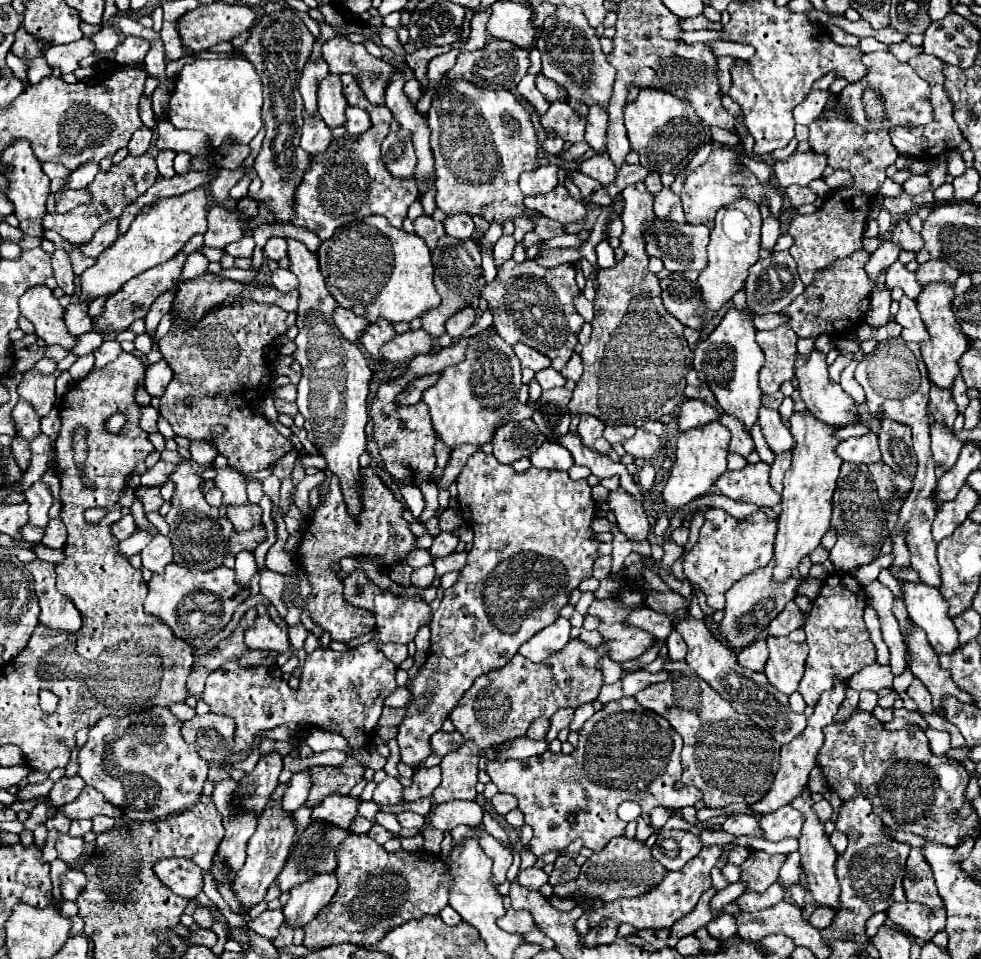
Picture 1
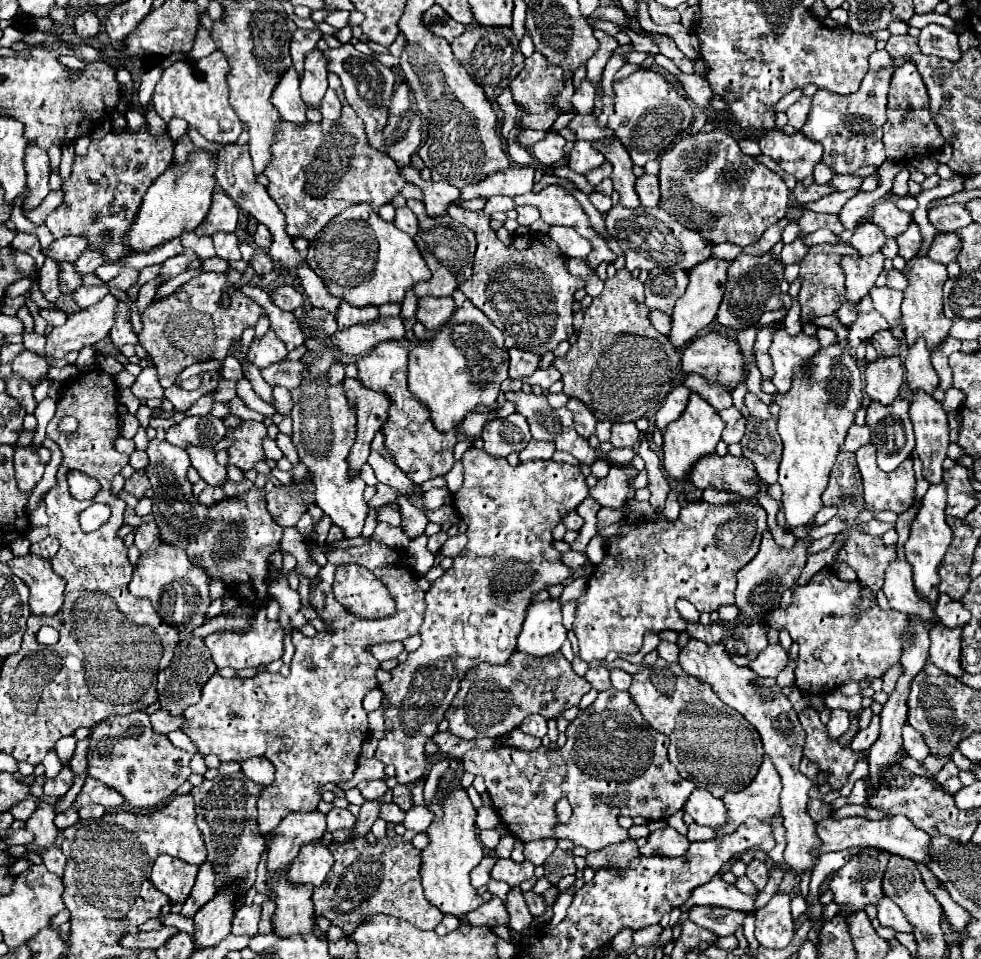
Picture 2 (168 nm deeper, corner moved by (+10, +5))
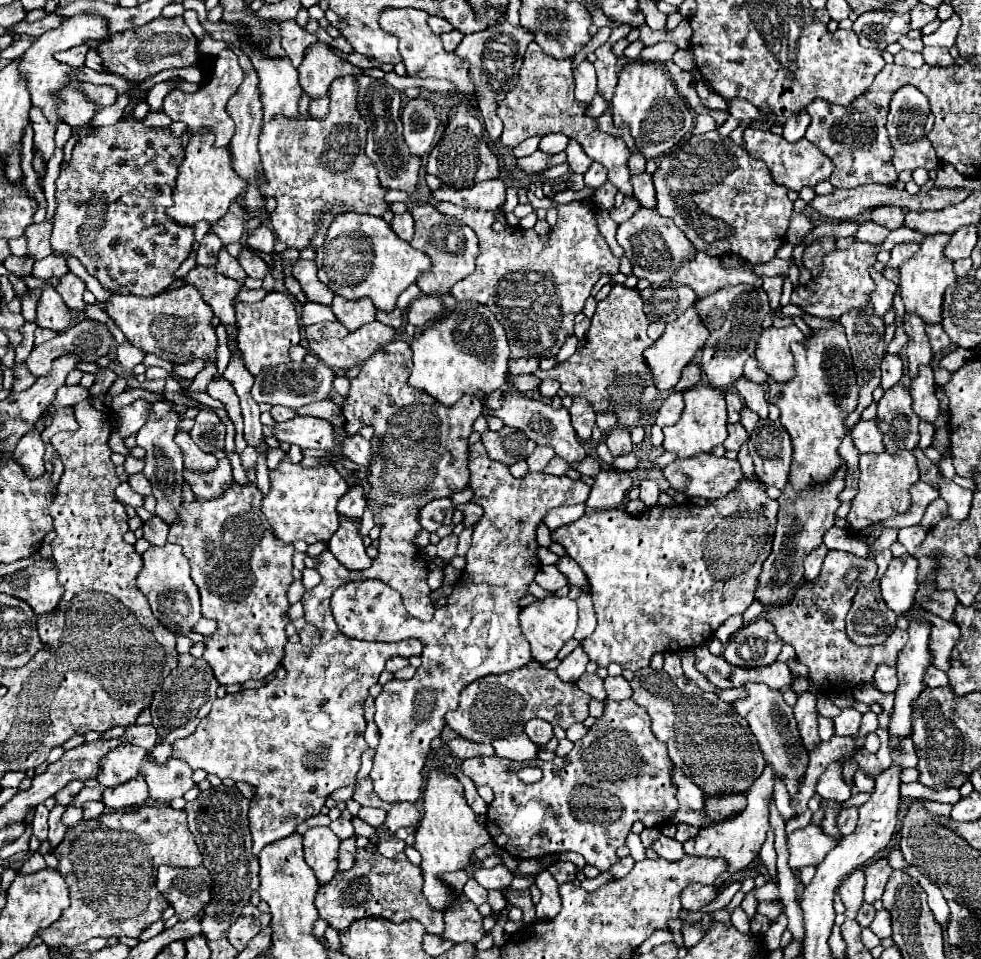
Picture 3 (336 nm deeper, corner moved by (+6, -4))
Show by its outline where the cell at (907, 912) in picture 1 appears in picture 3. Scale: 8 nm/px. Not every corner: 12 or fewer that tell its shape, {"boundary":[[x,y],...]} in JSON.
{"boundary":[[878,911],[870,929],[880,937],[892,935],[890,913]]}

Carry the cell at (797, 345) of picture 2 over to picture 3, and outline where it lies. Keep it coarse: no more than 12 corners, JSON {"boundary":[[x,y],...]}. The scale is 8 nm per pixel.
{"boundary":[[796,327],[764,329],[756,359],[778,383],[794,377],[790,343],[806,337]]}

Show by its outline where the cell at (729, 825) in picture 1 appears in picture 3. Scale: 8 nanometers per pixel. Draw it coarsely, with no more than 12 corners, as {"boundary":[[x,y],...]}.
{"boundary":[[674,769],[680,807],[672,823],[706,827],[704,793]]}

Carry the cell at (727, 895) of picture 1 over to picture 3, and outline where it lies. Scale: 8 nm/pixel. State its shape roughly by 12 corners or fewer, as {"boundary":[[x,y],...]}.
{"boundary":[[758,902],[757,913],[766,915],[774,924],[784,905],[775,902]]}

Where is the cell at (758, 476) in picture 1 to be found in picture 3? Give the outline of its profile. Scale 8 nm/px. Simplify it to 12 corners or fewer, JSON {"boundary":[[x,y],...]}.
{"boundary":[[700,453],[664,467],[672,489],[714,501],[744,481],[738,461]]}

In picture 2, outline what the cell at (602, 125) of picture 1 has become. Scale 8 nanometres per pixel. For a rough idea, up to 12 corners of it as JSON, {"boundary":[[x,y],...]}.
{"boundary":[[584,78],[572,96],[578,114],[594,108],[594,84]]}

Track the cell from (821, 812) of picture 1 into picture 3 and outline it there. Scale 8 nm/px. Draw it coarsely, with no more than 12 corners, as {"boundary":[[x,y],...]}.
{"boundary":[[848,807],[838,815],[838,829],[850,835],[856,829],[858,809]]}

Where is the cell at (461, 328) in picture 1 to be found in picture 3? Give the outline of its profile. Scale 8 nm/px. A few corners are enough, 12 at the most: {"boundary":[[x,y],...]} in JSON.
{"boundary":[[420,297],[408,307],[408,323],[422,327],[444,315],[436,297]]}

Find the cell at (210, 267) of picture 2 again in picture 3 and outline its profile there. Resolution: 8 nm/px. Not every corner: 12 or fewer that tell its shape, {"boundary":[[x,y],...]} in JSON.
{"boundary":[[194,267],[194,285],[226,327],[232,355],[238,349],[236,297],[242,283],[216,267]]}

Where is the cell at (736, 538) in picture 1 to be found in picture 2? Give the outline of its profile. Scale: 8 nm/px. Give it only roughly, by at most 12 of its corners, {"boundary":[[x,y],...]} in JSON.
{"boundary":[[766,510],[622,522],[578,600],[580,658],[734,604]]}

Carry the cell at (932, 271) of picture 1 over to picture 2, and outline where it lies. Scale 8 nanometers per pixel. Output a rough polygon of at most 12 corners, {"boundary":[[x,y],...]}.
{"boundary":[[956,232],[936,234],[928,258],[952,262],[960,252]]}

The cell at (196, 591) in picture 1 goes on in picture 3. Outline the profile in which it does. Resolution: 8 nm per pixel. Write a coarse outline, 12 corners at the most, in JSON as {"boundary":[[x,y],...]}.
{"boundary":[[180,545],[150,547],[138,589],[172,633],[192,633],[200,591]]}

